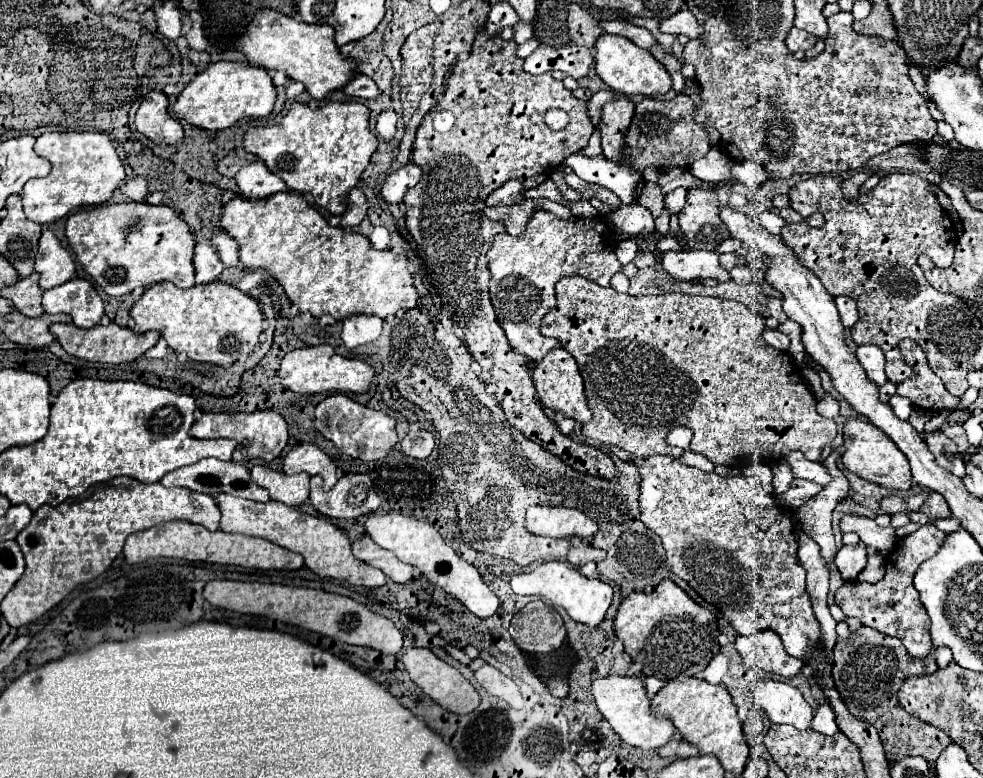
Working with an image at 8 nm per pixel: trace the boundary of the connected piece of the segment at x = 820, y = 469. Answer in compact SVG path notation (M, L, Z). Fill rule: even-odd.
M790 452L786 456L786 462L792 466L792 472L796 478L814 480L820 486L826 486L832 482L828 468L822 462L810 462L806 456L802 456L802 452Z

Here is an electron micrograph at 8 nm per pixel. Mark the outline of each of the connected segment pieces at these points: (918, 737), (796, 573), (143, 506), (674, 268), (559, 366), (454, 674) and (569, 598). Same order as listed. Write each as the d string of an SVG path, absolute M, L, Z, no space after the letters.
M862 626L860 630L852 632L848 640L836 642L832 650L832 660L834 682L838 692L844 696L848 710L856 718L868 720L878 730L890 762L900 760L904 756L924 756L928 762L934 762L940 756L940 752L952 742L950 736L940 728L910 716L898 700L898 690L906 676L932 674L938 668L932 658L916 660L906 652L900 640L882 634L874 628Z
M672 456L646 458L640 466L640 474L642 522L660 536L668 556L668 570L686 580L706 602L716 604L738 634L750 636L770 628L780 634L788 654L804 658L804 648L822 634L806 590L806 570L798 560L798 543L792 536L796 520L774 500L776 494L784 492L768 494L752 476L720 476L716 472L702 472Z
M118 476L112 478L106 484L98 484L98 490L90 494L88 498L70 498L62 502L60 506L42 506L34 512L30 524L16 536L18 546L24 552L26 558L26 570L22 578L14 584L14 588L4 596L2 600L2 616L6 622L14 628L38 620L44 612L54 608L68 592L72 592L78 584L92 580L94 576L100 576L112 560L122 552L124 540L128 534L152 528L160 522L168 520L188 520L194 524L202 524L208 530L218 530L220 524L220 508L216 506L214 498L210 494L202 492L192 492L188 488L166 488L160 482L154 484L144 484L128 476Z
M680 250L666 252L662 258L662 268L678 282L682 280L706 280L714 278L718 282L732 280L728 270L718 264L718 252L706 250Z
M564 348L552 350L552 354L548 354L540 364L536 364L536 368L532 370L532 380L534 380L534 386L536 386L536 396L546 408L560 410L568 418L574 418L582 424L586 424L592 418L592 412L586 406L584 384L582 384L578 364L576 364L574 356L570 356L570 352L566 352Z
M406 648L402 654L402 664L410 674L410 680L420 686L434 702L438 702L442 708L454 712L454 714L468 714L478 708L480 696L474 690L474 686L448 662L440 660L430 648Z
M564 560L542 562L538 568L534 568L530 572L514 574L510 578L510 586L516 594L522 594L522 596L544 596L544 600L552 602L554 606L562 606L572 620L582 622L586 626L598 626L604 620L604 614L612 602L610 584L596 580L596 578L582 576L576 568L572 568Z

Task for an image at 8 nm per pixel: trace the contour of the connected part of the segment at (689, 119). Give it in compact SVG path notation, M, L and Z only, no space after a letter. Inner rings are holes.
M678 94L672 100L644 98L636 104L632 124L628 128L628 164L642 172L646 166L656 168L688 168L694 160L706 156L710 150L708 134L694 122L694 102L686 94Z

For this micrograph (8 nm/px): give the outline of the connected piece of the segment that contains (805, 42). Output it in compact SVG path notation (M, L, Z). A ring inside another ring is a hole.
M792 28L786 36L786 46L790 52L798 52L798 50L808 50L812 48L816 42L816 38L810 32L804 32L800 28Z

